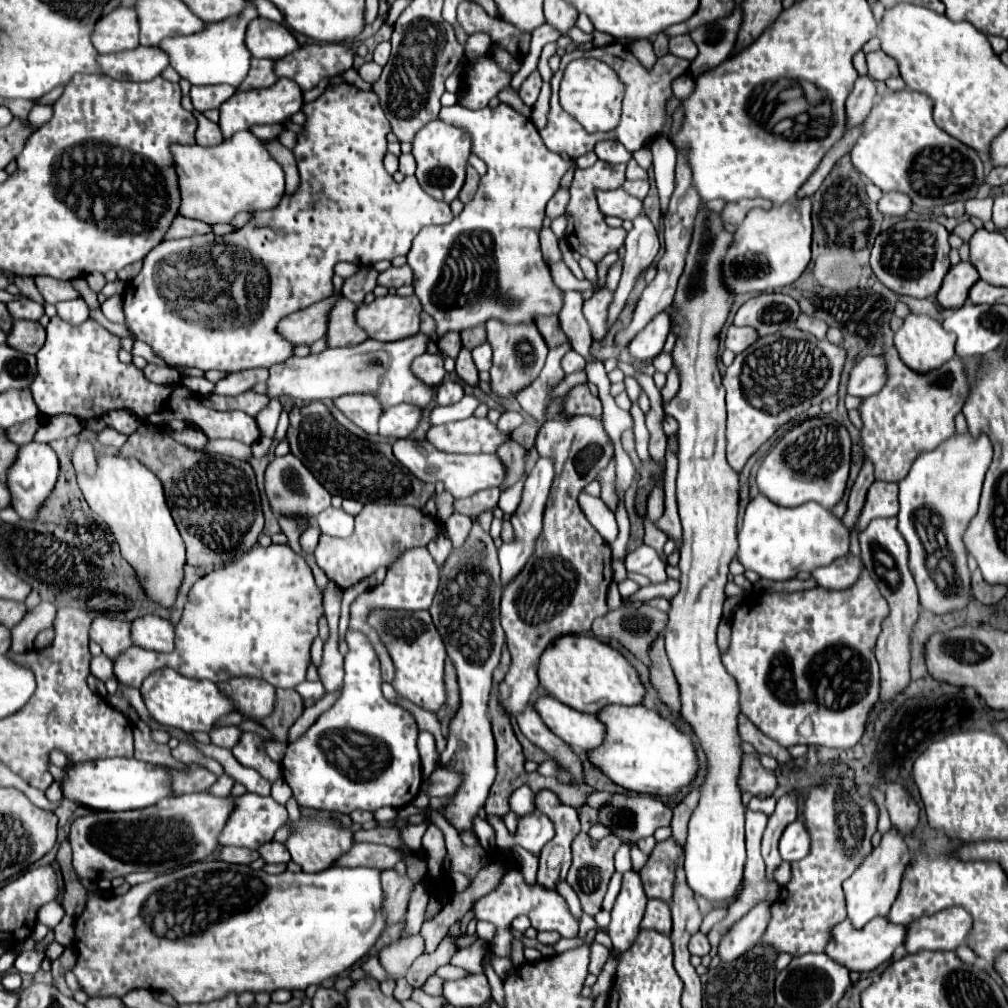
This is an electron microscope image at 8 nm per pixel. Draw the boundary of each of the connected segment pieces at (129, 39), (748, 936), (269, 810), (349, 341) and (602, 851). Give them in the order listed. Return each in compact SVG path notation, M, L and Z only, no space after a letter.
M116 7L96 23L90 39L94 49L102 55L138 47L136 11L132 7Z
M758 901L740 921L736 921L720 939L720 947L718 947L718 955L722 961L730 961L730 959L736 959L738 955L746 953L752 943L758 943L770 923L770 907L772 907L772 901Z
M246 793L236 799L236 809L232 811L226 827L220 835L220 845L236 845L236 847L250 847L258 849L262 843L272 841L274 833L288 823L288 811L284 805L276 803L272 797L260 797L256 793Z
M340 295L336 303L332 305L328 313L328 331L326 341L328 347L346 347L346 345L358 345L368 339L368 335L358 327L354 319L356 303Z
M580 831L572 841L572 865L570 865L570 871L568 871L566 879L574 887L574 891L578 893L582 909L588 915L596 915L602 909L602 899L604 899L606 887L608 887L608 881L614 873L614 853L616 853L618 847L620 847L620 839L616 835L604 837L604 839L594 843L588 837L588 833Z

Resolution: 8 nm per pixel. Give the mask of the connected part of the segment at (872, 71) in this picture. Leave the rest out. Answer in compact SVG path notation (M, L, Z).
M874 51L874 53L868 53L866 55L866 61L868 61L868 75L872 79L880 79L880 81L886 81L888 77L898 77L898 63L886 55L884 51Z

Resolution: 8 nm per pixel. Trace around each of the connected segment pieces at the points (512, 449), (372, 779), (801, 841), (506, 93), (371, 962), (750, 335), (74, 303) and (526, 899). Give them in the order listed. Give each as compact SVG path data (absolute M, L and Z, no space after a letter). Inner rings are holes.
M508 437L508 441L502 443L502 447L498 447L498 457L504 461L504 465L508 469L508 475L506 475L502 489L506 485L514 485L516 481L520 481L524 477L526 449L520 443L516 443L512 437Z
M348 631L346 641L350 645L350 651L344 657L346 677L342 697L328 711L324 711L302 737L288 743L286 755L282 759L282 777L290 785L298 805L304 807L326 809L344 815L352 813L354 809L376 811L386 805L400 809L412 803L412 799L420 793L420 785L424 781L420 753L416 747L418 725L408 711L384 699L380 691L380 661L370 643L366 643L366 637L362 633Z
M802 821L790 823L780 839L780 855L784 861L798 861L810 853L810 833Z
M508 85L508 87L504 87L500 93L498 93L498 99L502 101L502 103L508 103L510 107L514 107L516 111L520 111L522 115L526 115L526 117L530 117L530 107L526 107L520 99L518 99L518 93Z
M370 955L370 957L362 963L362 969L364 969L368 975L372 975L374 979L378 979L378 981L388 979L388 975L386 975L386 971L382 969L382 965L378 963L378 957L376 957L376 955Z
M730 325L728 337L726 337L726 349L734 351L734 353L742 353L742 351L748 349L756 339L758 339L758 331L756 331L756 329Z
M84 299L60 301L56 303L56 309L58 309L58 317L70 325L80 325L88 319L88 305L84 303Z
M492 849L488 853L488 859L490 861L500 861L502 865L506 865L506 873L498 881L496 889L490 891L486 897L482 897L474 904L474 917L477 921L490 921L490 923L494 923L498 927L498 933L496 933L496 937L490 943L492 953L496 953L500 957L508 957L506 951L510 951L510 939L512 939L508 927L510 927L512 919L518 917L518 915L528 915L530 921L532 921L532 927L536 931L558 931L562 937L578 935L578 919L570 913L566 899L558 891L540 887L538 883L528 885L524 881L520 863L514 857L510 859L510 855L502 853L500 849Z

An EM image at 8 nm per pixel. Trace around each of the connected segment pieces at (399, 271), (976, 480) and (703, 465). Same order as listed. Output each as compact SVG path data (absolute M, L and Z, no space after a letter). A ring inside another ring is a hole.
M402 265L402 267L390 267L388 271L378 275L378 283L390 287L402 287L402 285L410 285L412 283L412 269L410 265Z
M956 433L952 439L938 445L934 451L922 453L914 461L914 467L910 469L908 477L900 481L898 531L902 533L910 549L910 571L916 579L920 605L924 609L930 609L934 613L950 613L966 607L972 597L970 569L966 563L968 553L966 553L962 535L978 511L978 499L980 499L984 475L990 467L990 461L992 461L992 445L984 435L980 435L980 439L972 439L970 433L968 435ZM916 531L944 531L948 549L954 555L954 571L958 575L954 589L950 587L942 591L936 585L930 569L926 567L926 551Z
M706 203L700 205L698 215L694 219L692 241L686 255L686 267L680 275L678 289L672 303L672 331L676 335L676 345L672 349L672 363L680 377L680 391L676 397L664 405L664 413L672 415L680 429L678 429L678 479L676 479L676 499L678 499L678 513L682 523L684 543L680 549L680 591L672 597L668 609L668 625L666 625L666 653L670 665L674 669L678 687L680 687L680 701L682 701L682 719L692 727L696 739L700 741L702 751L706 753L706 777L700 787L700 801L694 809L688 825L688 839L686 839L686 861L684 871L692 891L704 895L706 899L728 899L736 893L744 861L744 803L742 791L738 785L740 769L742 769L742 739L738 735L738 687L730 673L724 669L720 659L720 649L716 645L716 629L722 617L722 603L726 599L724 585L728 577L728 565L738 551L736 539L736 519L738 519L738 501L740 501L740 485L738 473L730 467L726 459L726 407L724 407L724 385L722 375L718 371L718 345L720 345L720 331L728 319L732 309L732 293L722 283L722 261L726 251L732 245L732 233L724 229L722 217L718 211L706 209Z

